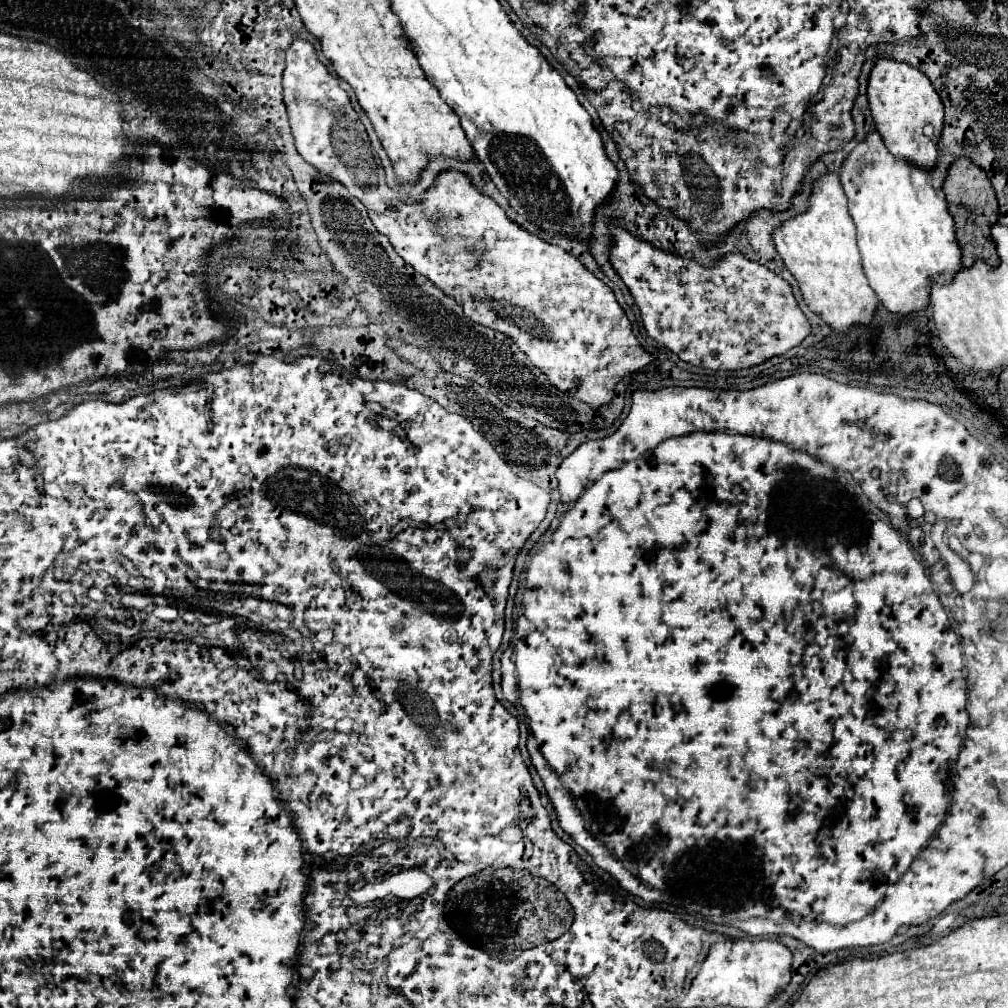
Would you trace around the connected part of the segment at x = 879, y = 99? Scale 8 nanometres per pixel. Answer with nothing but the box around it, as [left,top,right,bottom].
[867,55,943,169]

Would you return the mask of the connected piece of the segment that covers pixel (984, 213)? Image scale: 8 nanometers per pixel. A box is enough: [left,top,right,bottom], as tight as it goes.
[943,157,999,267]

